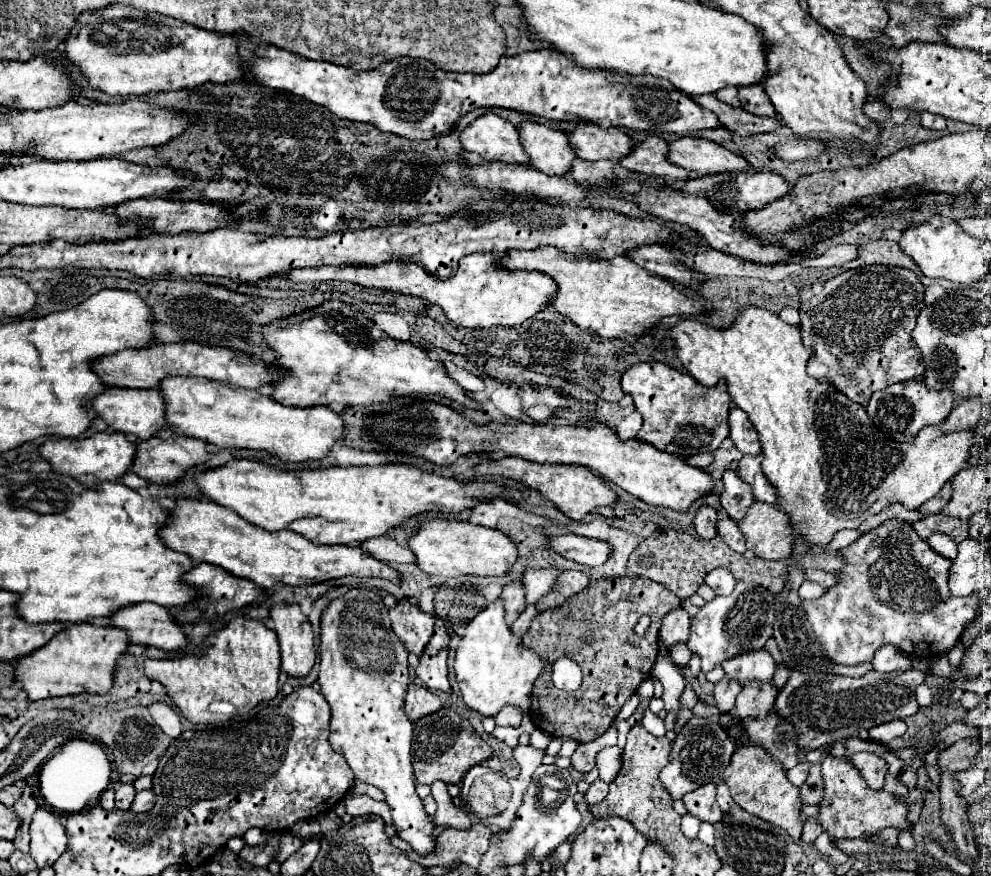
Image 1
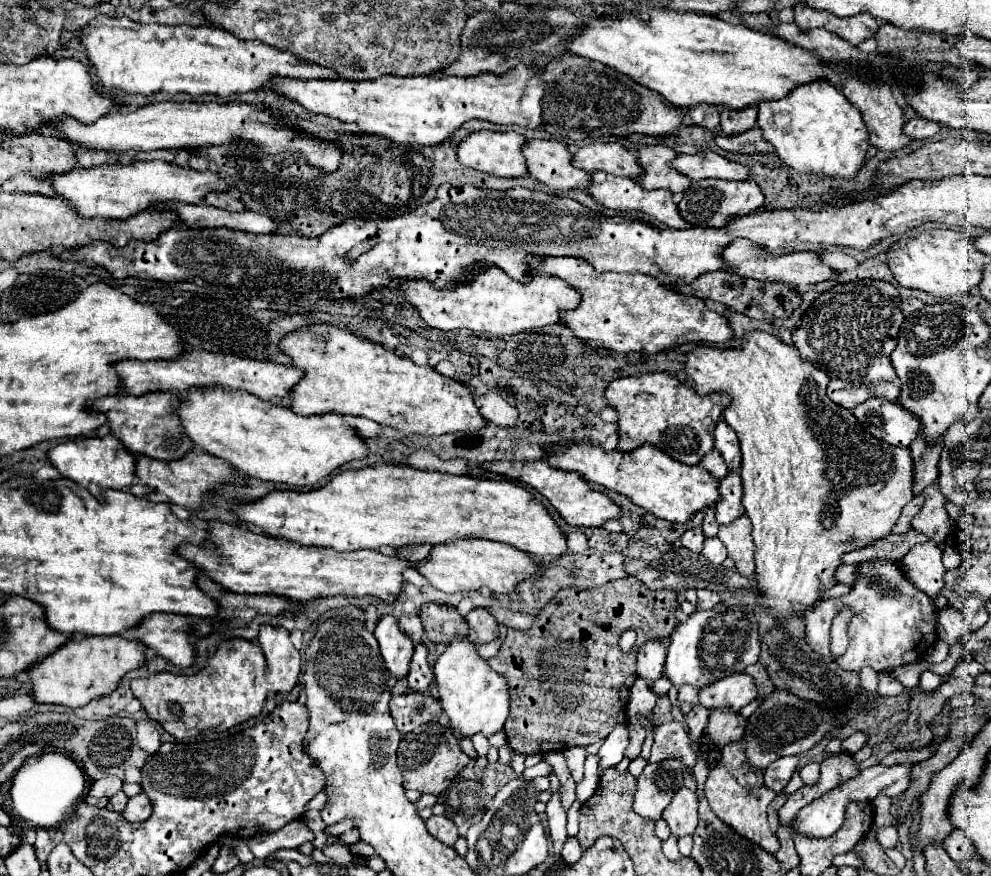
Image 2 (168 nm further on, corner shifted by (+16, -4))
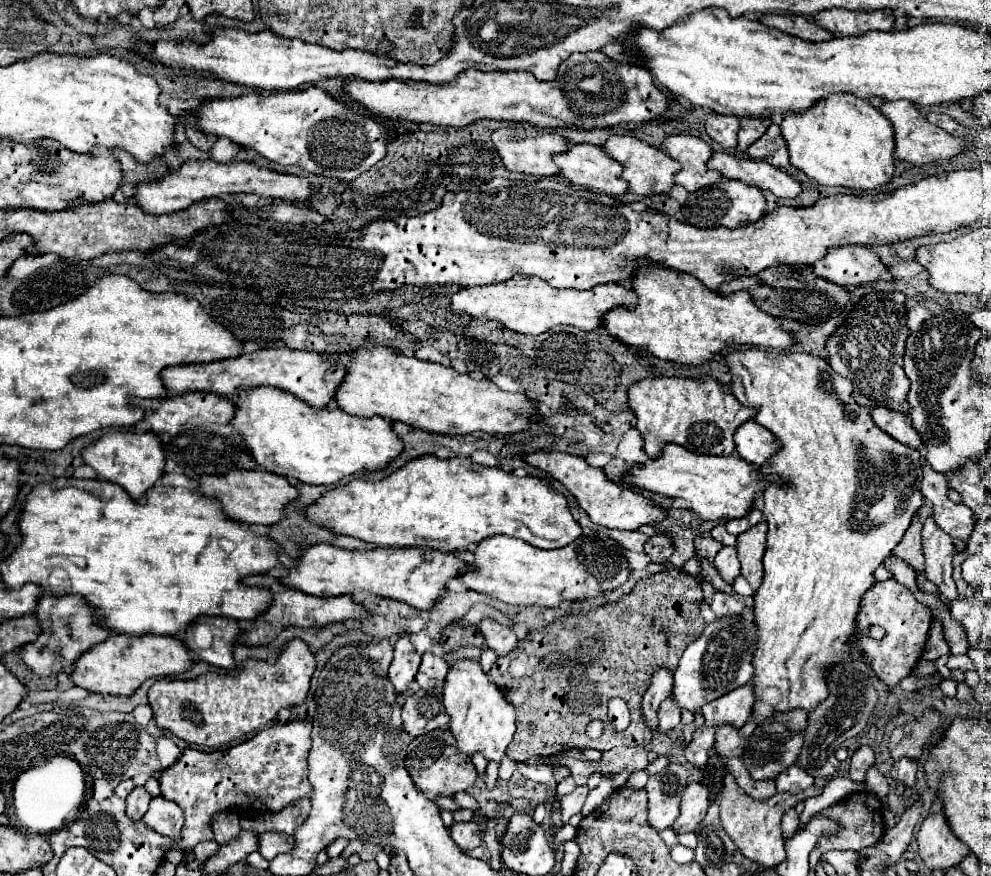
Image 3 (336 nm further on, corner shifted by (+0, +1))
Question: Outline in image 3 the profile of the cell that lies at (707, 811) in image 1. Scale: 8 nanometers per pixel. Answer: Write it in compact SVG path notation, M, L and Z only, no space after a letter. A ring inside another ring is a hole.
M690 782L682 794L680 802L680 816L672 824L672 828L678 834L694 832L696 826L704 820L704 814L708 812L708 788L700 782Z

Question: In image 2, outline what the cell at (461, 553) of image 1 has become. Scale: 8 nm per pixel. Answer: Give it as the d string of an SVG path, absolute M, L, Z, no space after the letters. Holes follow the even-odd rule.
M460 539L450 545L432 547L430 559L426 563L420 563L418 571L428 579L432 587L444 593L480 591L482 587L486 587L492 593L510 595L520 581L538 575L542 571L542 563L532 559L528 553L514 549L512 545L488 539Z

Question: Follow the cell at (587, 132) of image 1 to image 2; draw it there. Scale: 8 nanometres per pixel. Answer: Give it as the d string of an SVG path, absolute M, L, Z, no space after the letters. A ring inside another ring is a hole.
M590 143L586 147L580 147L574 153L572 163L574 167L586 173L606 171L606 173L622 175L630 179L636 179L642 175L638 157L620 143Z

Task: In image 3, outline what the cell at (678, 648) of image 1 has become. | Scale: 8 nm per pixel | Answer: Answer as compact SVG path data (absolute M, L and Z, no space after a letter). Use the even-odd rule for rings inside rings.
M668 696L660 708L658 708L658 720L660 720L660 732L670 732L680 724L680 708L676 702L672 702L672 696Z

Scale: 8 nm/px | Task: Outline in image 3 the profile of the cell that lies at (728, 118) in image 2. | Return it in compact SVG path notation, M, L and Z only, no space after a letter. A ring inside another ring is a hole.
M740 118L740 132L738 132L738 150L744 152L752 142L756 142L764 130L770 126L770 118Z

